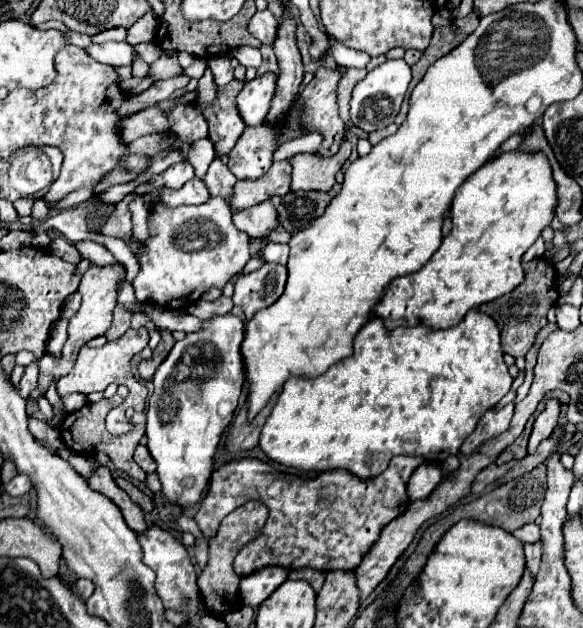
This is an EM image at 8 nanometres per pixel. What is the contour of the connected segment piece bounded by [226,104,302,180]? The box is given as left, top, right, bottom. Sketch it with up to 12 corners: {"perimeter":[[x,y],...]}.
{"perimeter":[[300,106],[280,128],[246,128],[230,150],[228,170],[256,180],[272,152],[300,136]]}

